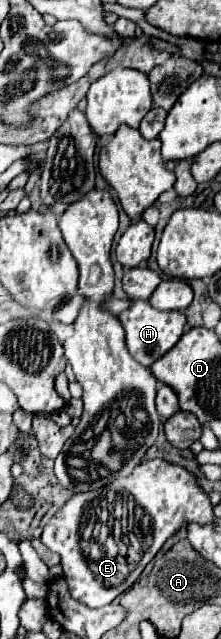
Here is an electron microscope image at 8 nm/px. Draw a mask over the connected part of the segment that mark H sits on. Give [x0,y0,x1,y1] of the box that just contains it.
[119,301,185,367]

